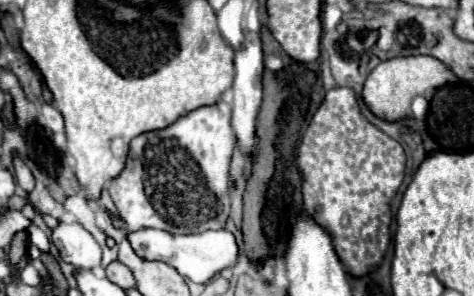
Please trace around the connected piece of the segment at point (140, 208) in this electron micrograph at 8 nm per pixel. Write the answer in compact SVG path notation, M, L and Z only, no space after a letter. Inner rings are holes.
M220 101L180 117L164 131L150 131L132 141L124 171L108 187L128 231L164 229L172 235L188 235L224 229L230 213L228 171L234 153L230 115L232 107ZM146 183L152 183L150 193L156 197L156 205L146 193Z

